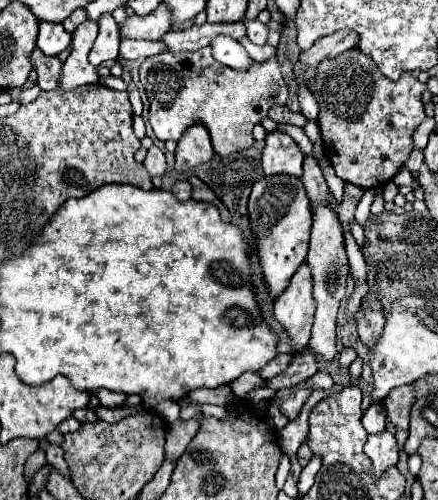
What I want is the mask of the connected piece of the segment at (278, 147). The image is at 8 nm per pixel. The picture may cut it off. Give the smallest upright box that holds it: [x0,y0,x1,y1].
[263,130,303,178]

